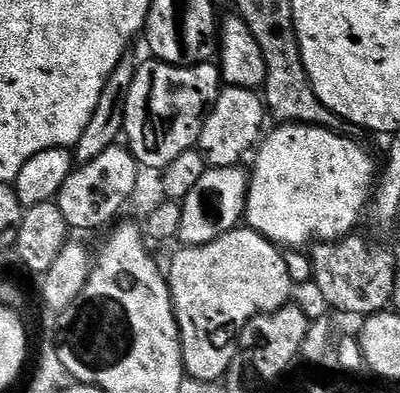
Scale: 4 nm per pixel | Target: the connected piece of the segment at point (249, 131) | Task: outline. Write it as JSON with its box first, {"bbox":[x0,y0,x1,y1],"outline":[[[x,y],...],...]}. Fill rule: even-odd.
{"bbox":[197,85,265,169],"outline":[[[236,85],[223,87],[214,104],[206,110],[197,144],[199,152],[207,158],[208,166],[220,169],[242,162],[242,157],[256,148],[264,132],[263,117],[265,102],[256,90],[242,89]]]}

